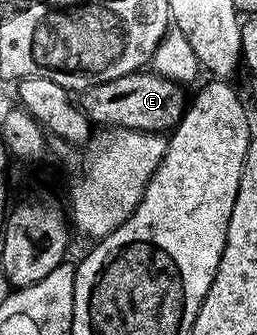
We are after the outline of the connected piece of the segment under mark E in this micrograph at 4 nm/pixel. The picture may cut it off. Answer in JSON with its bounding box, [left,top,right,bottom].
[78,71,186,135]

